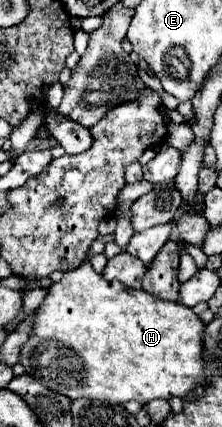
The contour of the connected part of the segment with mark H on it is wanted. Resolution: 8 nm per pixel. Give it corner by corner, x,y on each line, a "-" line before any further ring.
84,261
84,265
64,273
58,283
50,285
44,301
34,313
32,333
22,345
20,363
36,381
70,399
86,397
110,403
138,401
146,405
152,399
184,397
206,381
202,371
202,339
204,323
190,307
160,301
120,281
106,281
92,269
90,261

